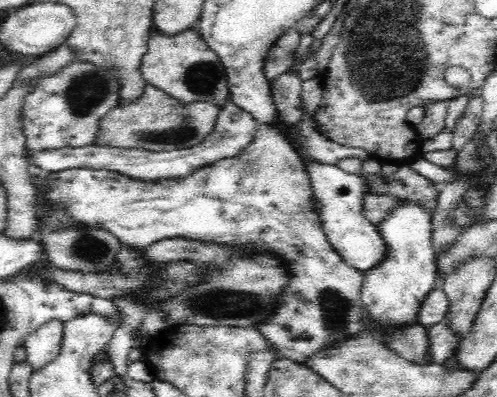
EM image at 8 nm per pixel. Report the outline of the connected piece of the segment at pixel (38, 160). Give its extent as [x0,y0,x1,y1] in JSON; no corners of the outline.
[25,102,256,180]

